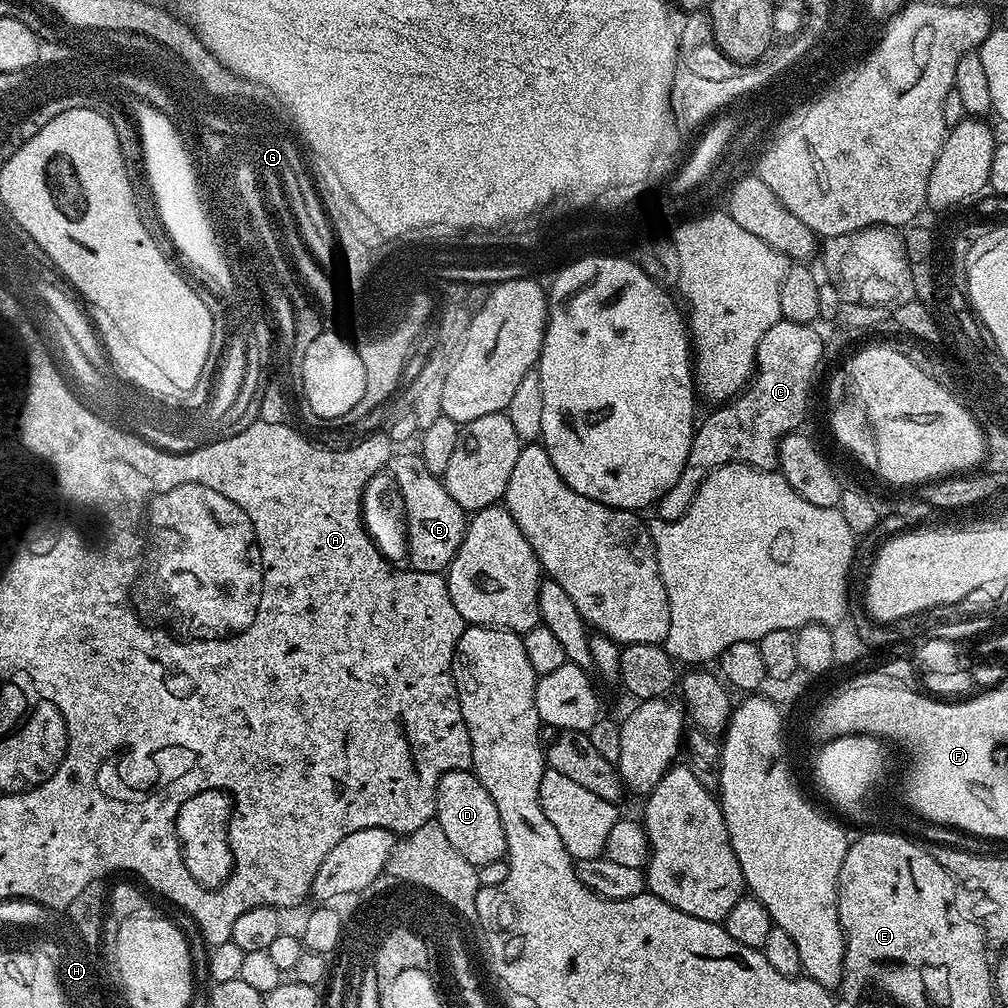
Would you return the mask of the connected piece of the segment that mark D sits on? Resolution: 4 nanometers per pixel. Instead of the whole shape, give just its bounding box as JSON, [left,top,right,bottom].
[435,768,508,868]

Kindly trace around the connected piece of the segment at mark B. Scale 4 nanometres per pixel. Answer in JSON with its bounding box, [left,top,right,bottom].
[390,451,469,573]

